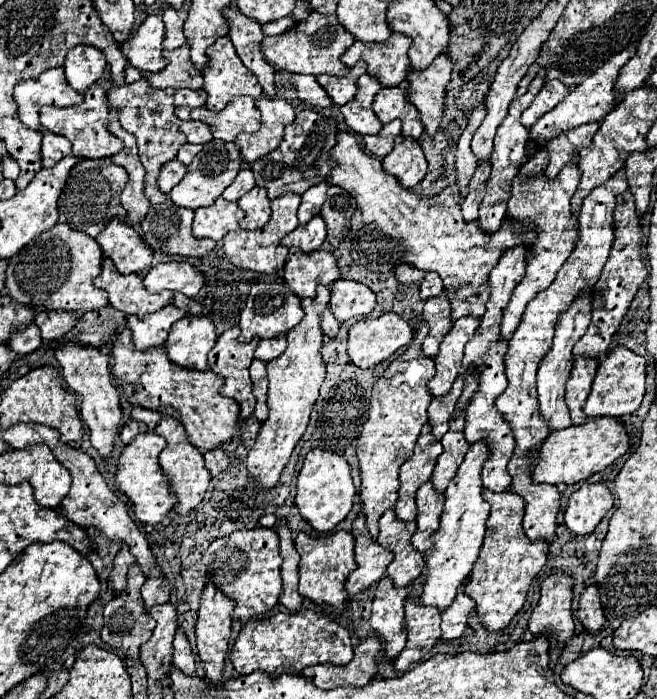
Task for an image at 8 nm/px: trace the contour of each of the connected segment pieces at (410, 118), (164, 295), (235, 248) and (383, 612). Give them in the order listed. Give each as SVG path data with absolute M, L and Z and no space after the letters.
M383 87L373 101L373 111L383 125L391 123L393 119L401 119L403 137L419 139L423 133L423 123L419 121L419 111L415 109L415 105L411 105L407 101L405 89L401 89L401 87Z
M103 257L101 275L93 281L95 287L107 291L109 303L123 311L125 315L137 315L145 317L147 313L157 311L159 307L171 305L173 291L161 291L161 293L149 293L143 287L143 277L137 273L121 275L115 271L111 259Z
M289 193L289 195L281 195L279 199L271 201L271 219L265 227L255 229L255 231L247 231L247 229L239 229L239 231L231 231L223 237L223 249L229 257L229 261L235 267L241 269L251 269L257 273L277 273L283 269L287 257L289 257L289 249L281 247L281 239L291 233L299 221L297 221L297 209L301 203L301 195L299 193Z
M383 577L377 583L375 599L373 599L373 611L371 611L371 627L377 631L379 637L383 637L385 643L385 655L387 659L393 659L399 655L399 651L405 647L405 597L409 587L397 589L393 587L389 577Z

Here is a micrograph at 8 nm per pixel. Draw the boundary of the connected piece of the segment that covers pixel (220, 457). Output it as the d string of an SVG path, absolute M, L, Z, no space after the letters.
M217 447L217 449L211 449L211 451L203 453L203 459L205 459L205 467L209 469L211 475L217 475L217 473L225 471L227 465L229 465L229 459L227 459L227 453L223 451L223 447Z

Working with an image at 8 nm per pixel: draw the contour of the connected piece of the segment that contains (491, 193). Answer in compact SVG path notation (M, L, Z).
M541 69L537 73L537 77L531 81L531 85L527 87L527 93L513 99L513 103L509 105L509 113L507 113L505 121L497 129L495 147L493 147L493 153L491 153L491 165L493 165L493 169L491 169L491 177L487 181L485 199L483 199L481 207L479 207L479 225L487 233L495 233L501 227L503 217L507 215L507 201L511 197L511 181L519 173L519 163L525 159L525 143L527 143L527 135L529 135L529 131L521 125L521 113L533 103L535 95L539 93L539 89L545 83L545 77L547 77L547 73L545 73L545 69Z

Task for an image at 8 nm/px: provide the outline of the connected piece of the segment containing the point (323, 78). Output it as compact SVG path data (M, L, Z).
M359 61L349 75L345 77L331 77L331 75L317 75L319 85L327 91L327 95L331 97L331 101L335 105L345 105L347 101L351 101L355 97L357 91L357 79L367 71L367 63Z

